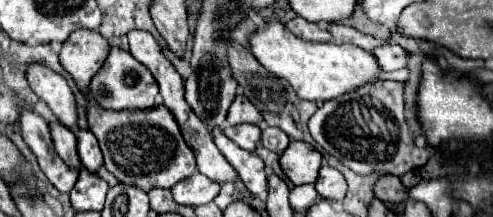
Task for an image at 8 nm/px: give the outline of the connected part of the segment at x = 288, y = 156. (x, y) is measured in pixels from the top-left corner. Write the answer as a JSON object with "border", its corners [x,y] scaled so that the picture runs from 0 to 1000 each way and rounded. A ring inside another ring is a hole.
{"border":[[[590,650],[578,705],[570,714],[570,779],[594,853],[635,843],[643,825],[647,770],[651,705],[619,650]]]}

